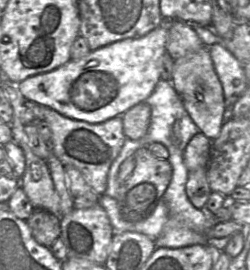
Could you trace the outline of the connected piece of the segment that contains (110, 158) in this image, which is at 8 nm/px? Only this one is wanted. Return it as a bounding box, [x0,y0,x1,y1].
[40,106,126,196]

